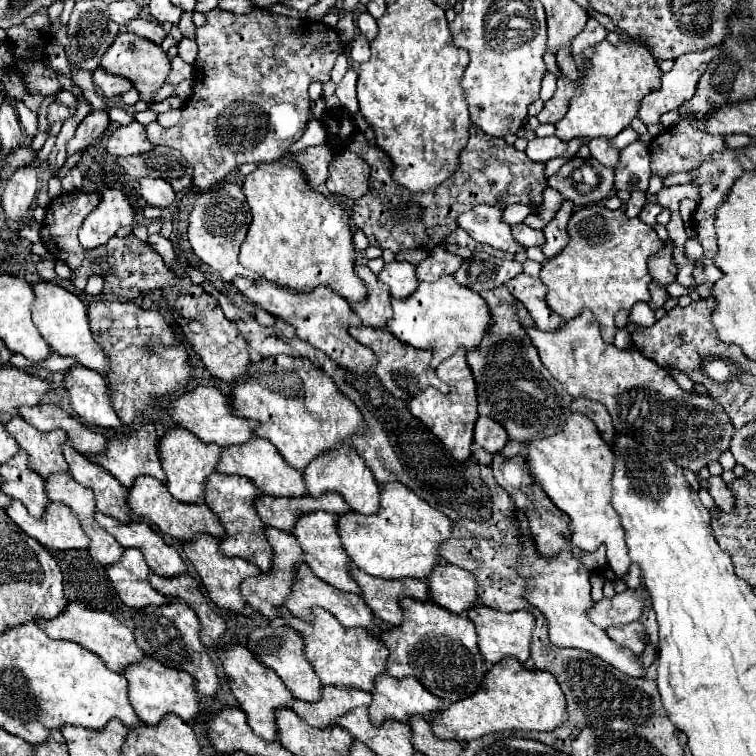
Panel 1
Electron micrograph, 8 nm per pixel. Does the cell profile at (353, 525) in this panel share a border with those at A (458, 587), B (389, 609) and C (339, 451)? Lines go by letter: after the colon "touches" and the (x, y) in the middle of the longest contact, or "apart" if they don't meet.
A: touches (432, 570)
B: touches (386, 578)
C: touches (374, 512)

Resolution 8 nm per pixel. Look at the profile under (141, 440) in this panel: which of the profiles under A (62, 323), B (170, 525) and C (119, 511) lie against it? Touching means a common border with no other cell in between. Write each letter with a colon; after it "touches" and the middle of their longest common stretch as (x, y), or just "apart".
A: apart
B: touches (149, 476)
C: touches (108, 471)

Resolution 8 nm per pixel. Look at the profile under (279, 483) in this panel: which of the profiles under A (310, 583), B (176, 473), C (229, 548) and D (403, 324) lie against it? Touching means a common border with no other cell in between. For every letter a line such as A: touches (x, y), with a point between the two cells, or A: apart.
A: apart
B: touches (218, 460)
C: touches (241, 476)
D: apart

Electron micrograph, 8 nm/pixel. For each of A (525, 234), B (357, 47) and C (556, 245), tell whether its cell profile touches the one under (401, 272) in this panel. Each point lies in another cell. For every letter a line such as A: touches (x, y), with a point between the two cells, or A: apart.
A: apart
B: apart
C: apart

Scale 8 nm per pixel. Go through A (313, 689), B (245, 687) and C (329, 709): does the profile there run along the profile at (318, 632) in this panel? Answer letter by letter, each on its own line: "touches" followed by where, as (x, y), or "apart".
A: touches (304, 653)
B: apart
C: touches (347, 686)

